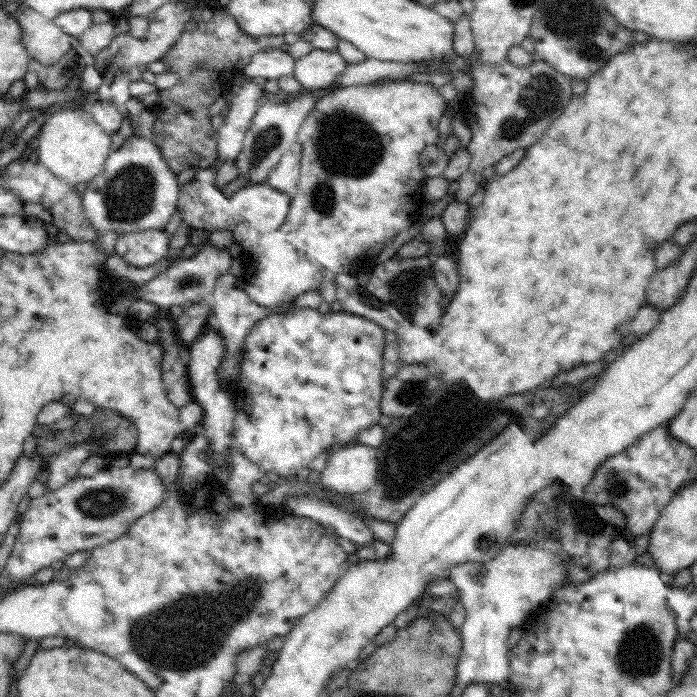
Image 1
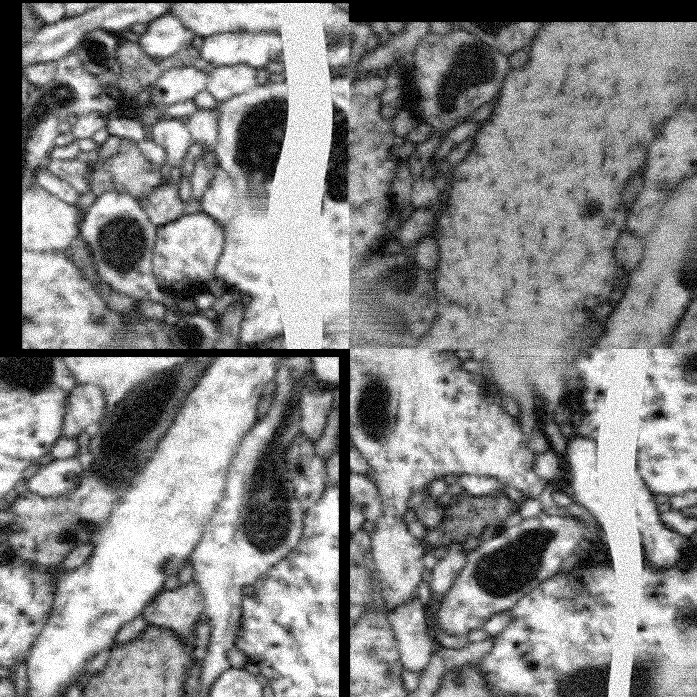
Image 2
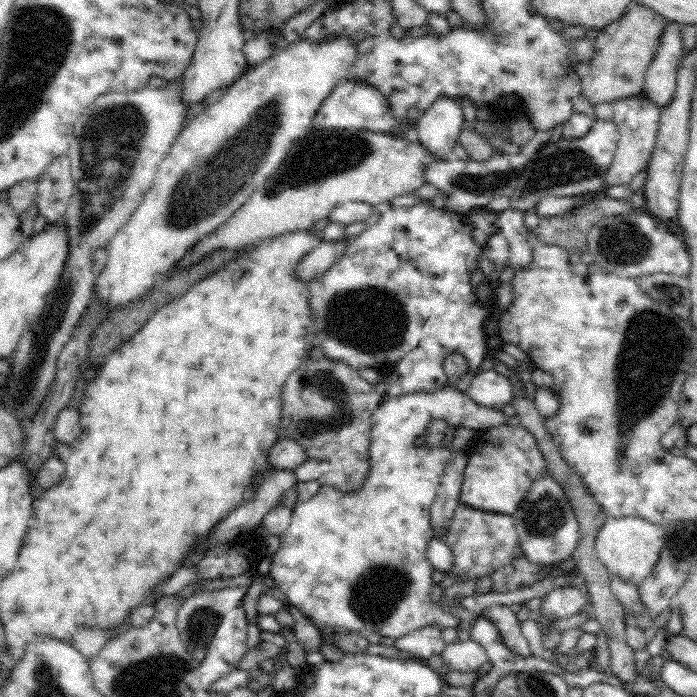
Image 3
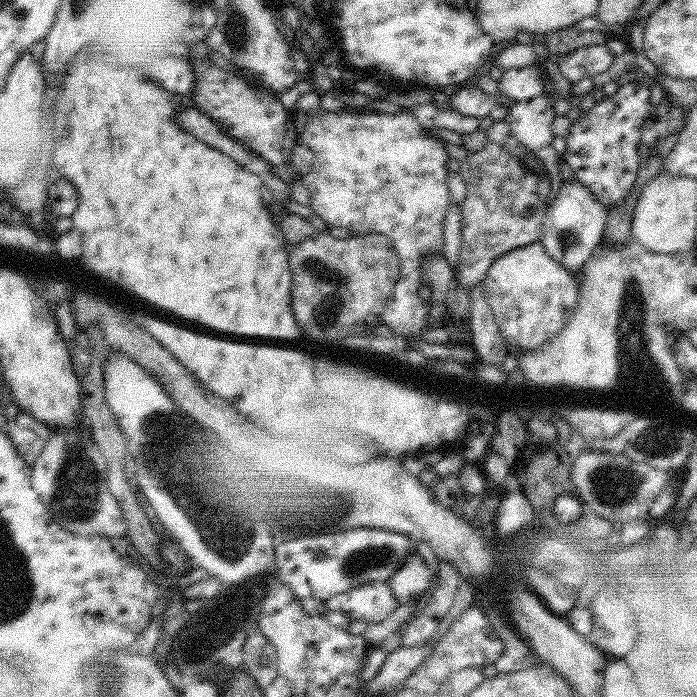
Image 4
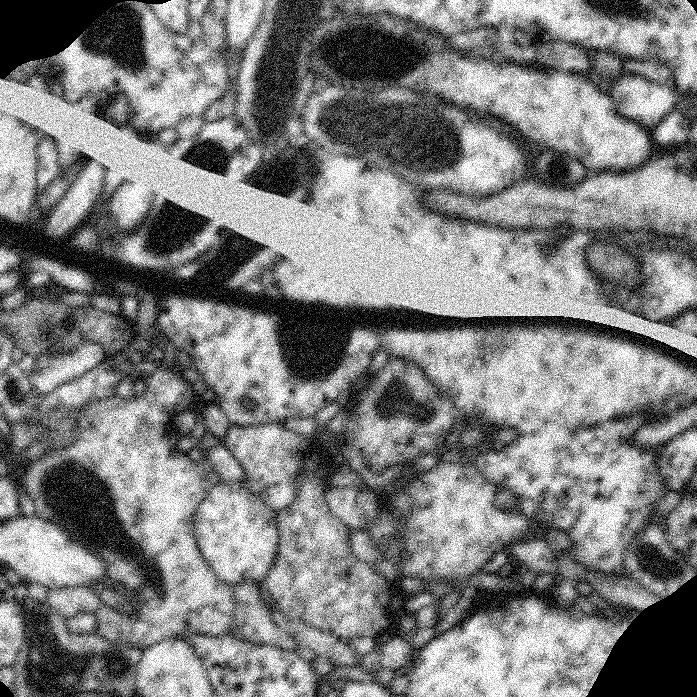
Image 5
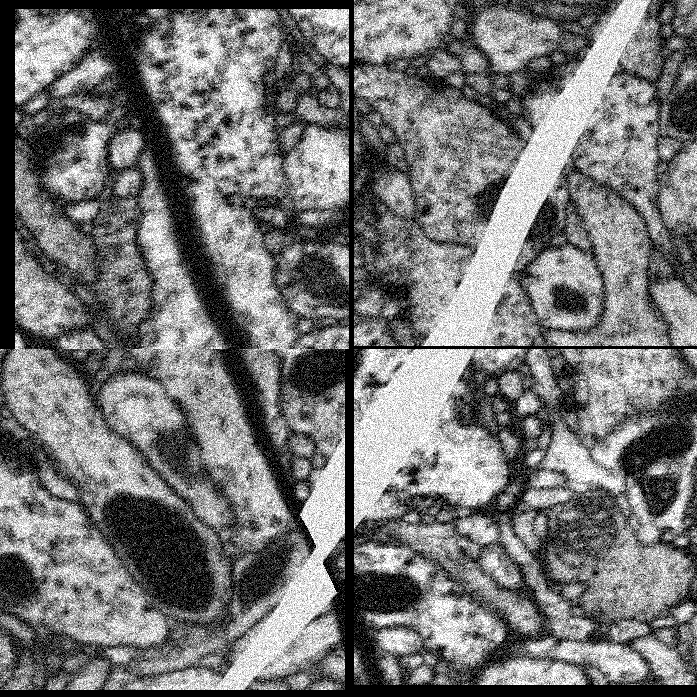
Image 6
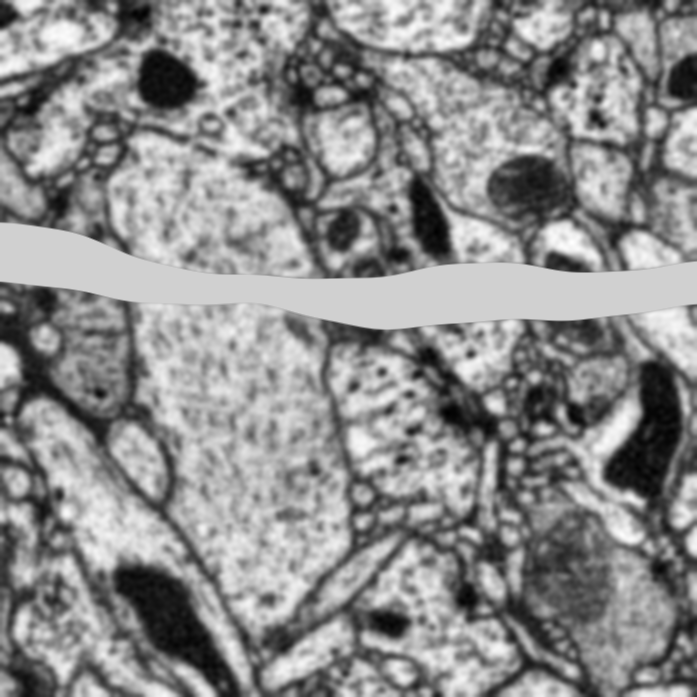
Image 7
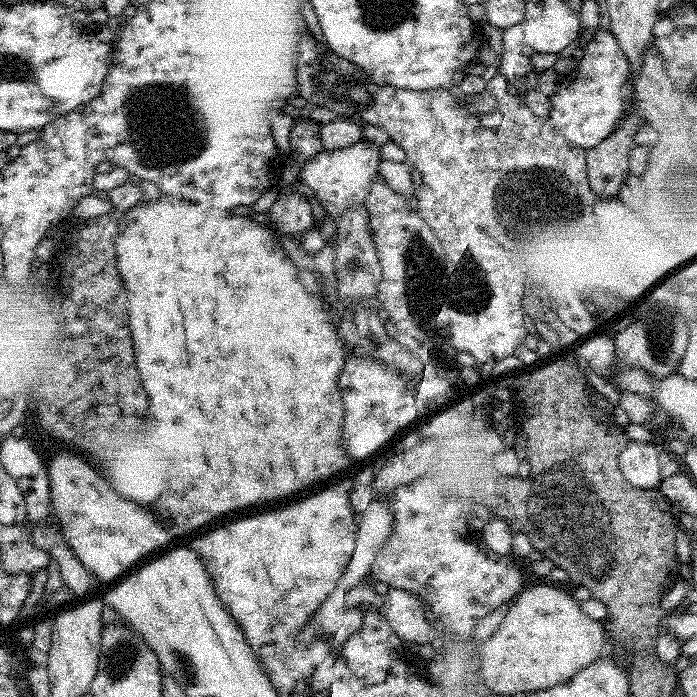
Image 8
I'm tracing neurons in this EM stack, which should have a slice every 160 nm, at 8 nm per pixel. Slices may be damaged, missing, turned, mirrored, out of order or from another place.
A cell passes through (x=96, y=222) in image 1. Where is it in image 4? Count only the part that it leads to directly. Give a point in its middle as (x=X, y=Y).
(x=575, y=224)

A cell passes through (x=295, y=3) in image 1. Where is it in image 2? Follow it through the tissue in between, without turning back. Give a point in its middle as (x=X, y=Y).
(x=164, y=37)

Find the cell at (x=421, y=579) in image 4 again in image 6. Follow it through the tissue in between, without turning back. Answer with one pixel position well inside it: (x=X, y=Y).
(x=402, y=640)

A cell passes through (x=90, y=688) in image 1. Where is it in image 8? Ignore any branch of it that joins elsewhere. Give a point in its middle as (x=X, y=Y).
(x=546, y=637)

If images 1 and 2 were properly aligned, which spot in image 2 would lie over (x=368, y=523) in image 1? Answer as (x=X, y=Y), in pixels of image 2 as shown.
(x=86, y=528)

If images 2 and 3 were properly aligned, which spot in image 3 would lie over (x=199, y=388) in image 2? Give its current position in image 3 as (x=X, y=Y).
(x=167, y=277)

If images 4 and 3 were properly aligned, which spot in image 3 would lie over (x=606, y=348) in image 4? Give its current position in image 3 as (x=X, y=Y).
(x=597, y=429)

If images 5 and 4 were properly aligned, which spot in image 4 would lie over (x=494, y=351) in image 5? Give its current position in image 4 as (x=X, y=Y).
(x=238, y=264)

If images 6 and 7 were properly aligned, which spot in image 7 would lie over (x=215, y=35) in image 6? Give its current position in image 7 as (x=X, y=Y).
(x=243, y=4)

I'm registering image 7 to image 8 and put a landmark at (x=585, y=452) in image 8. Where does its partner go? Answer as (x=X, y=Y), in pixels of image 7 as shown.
(x=585, y=516)

